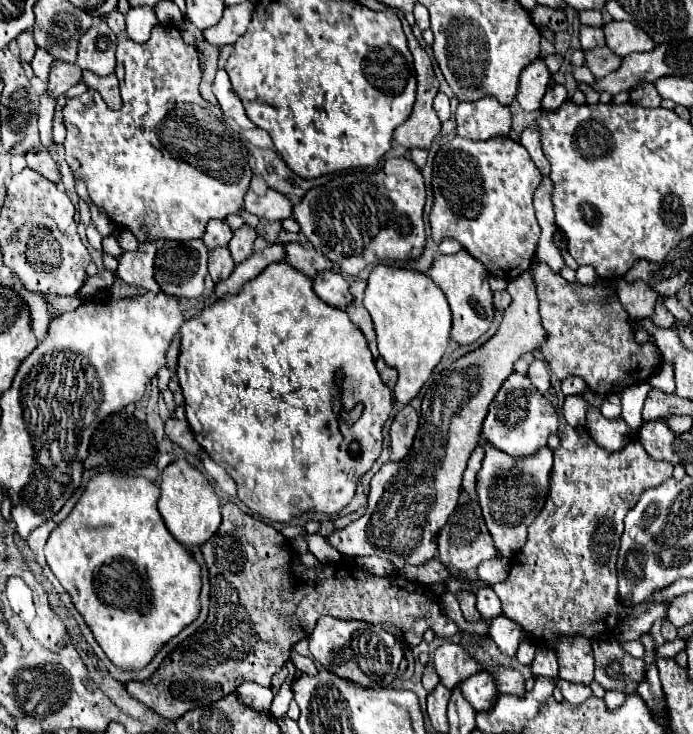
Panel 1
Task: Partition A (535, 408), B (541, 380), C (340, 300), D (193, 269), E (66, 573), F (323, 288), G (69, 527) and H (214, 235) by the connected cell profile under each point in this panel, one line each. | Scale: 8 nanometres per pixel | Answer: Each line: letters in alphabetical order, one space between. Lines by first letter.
A
B
C F
D
E G
H

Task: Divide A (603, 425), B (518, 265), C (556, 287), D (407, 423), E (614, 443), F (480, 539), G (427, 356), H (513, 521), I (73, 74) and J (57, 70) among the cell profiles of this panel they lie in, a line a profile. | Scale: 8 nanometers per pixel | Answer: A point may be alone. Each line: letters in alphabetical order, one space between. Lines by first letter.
A E
B
C
D
F
G
H
I J

